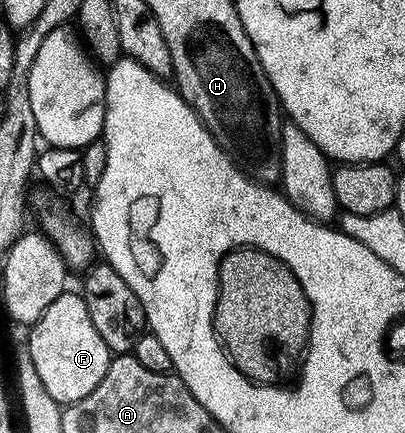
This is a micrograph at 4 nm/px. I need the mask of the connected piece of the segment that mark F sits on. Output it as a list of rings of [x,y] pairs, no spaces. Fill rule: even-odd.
[[[65,291],[46,307],[44,314],[31,326],[32,334],[28,337],[26,348],[30,359],[34,359],[34,368],[42,378],[46,392],[57,401],[61,407],[78,403],[78,399],[86,399],[108,370],[110,352],[98,333],[94,322],[90,319],[81,294]]]

